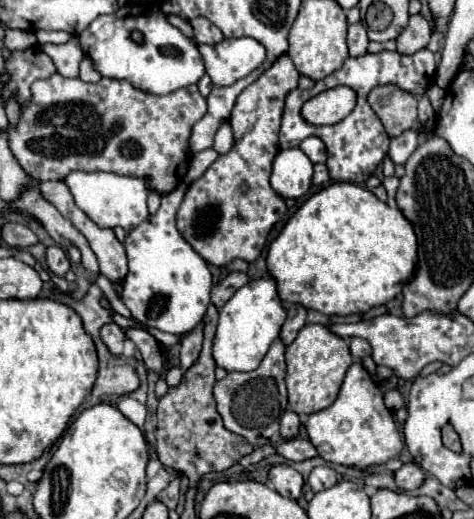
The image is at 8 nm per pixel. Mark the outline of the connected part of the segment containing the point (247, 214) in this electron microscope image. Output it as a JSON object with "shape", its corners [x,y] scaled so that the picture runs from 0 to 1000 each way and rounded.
{"shape":[[[605,106],[589,110],[538,160],[517,168],[496,195],[483,241],[496,276],[483,295],[462,299],[458,310],[407,349],[373,407],[373,441],[386,461],[437,507],[475,514],[492,499],[538,503],[584,426],[605,410],[601,387],[572,364],[572,318],[589,291],[589,241],[597,222],[601,183],[627,168],[631,137]]]}

